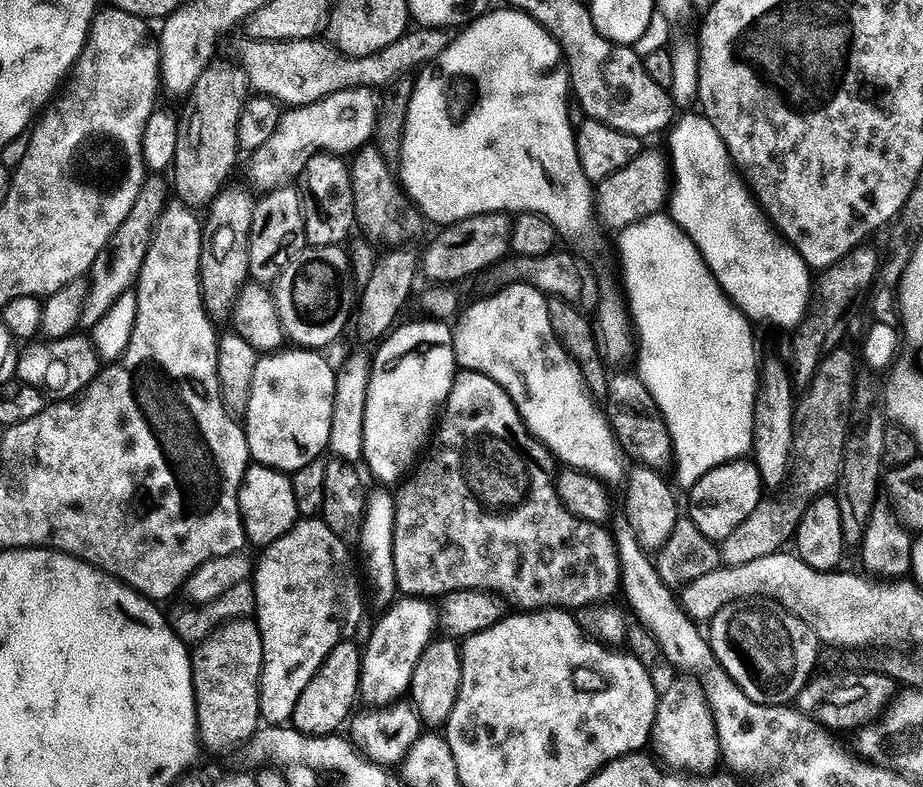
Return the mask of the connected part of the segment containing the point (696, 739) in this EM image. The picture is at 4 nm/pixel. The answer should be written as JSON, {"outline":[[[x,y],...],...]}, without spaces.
{"outline":[[[678,678],[670,690],[663,692],[656,711],[651,743],[658,744],[664,752],[676,751],[682,759],[689,760],[696,770],[712,770],[716,763],[721,763],[720,739],[716,733],[716,719],[709,703],[709,693],[698,681]]]}

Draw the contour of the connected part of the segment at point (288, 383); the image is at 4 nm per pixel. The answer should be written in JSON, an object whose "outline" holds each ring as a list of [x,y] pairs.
{"outline":[[[281,350],[261,355],[258,370],[254,370],[254,386],[246,413],[248,451],[251,459],[267,468],[277,468],[285,474],[295,474],[329,451],[331,422],[334,418],[337,369],[320,350]]]}

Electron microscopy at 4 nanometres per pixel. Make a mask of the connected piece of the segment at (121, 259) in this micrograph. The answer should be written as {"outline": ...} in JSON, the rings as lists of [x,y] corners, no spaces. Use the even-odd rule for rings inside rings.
{"outline":[[[152,174],[147,177],[138,194],[138,202],[134,202],[134,210],[122,222],[120,229],[112,235],[112,240],[104,253],[94,262],[88,280],[88,293],[86,294],[84,309],[82,310],[80,325],[81,329],[91,330],[110,314],[110,306],[122,298],[122,294],[133,291],[137,287],[140,279],[140,272],[144,268],[144,263],[148,257],[148,251],[155,234],[156,224],[160,220],[161,214],[168,207],[170,201],[170,184],[164,181],[165,177],[160,174]]]}

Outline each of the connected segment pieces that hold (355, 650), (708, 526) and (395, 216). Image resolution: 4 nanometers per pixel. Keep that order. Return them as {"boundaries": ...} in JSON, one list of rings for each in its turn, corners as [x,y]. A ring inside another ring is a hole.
{"boundaries":[[[[345,642],[339,644],[328,655],[326,662],[314,674],[310,686],[302,690],[302,698],[298,698],[298,706],[294,710],[291,723],[294,728],[307,737],[331,736],[341,731],[340,727],[349,723],[354,709],[357,707],[356,695],[361,695],[361,657],[362,648],[359,644]]],[[[747,459],[733,460],[731,464],[723,464],[710,474],[703,476],[697,484],[690,489],[692,501],[686,504],[687,515],[706,534],[706,538],[717,542],[727,539],[737,527],[746,522],[748,516],[754,514],[756,507],[762,501],[760,491],[765,491],[764,481],[755,463]]],[[[365,146],[351,157],[352,181],[354,182],[354,202],[356,203],[356,223],[359,231],[364,231],[376,244],[385,244],[385,249],[395,250],[413,243],[412,239],[426,227],[426,221],[420,215],[404,191],[399,179],[394,175],[394,168],[388,165],[388,160],[373,146]]]]}

